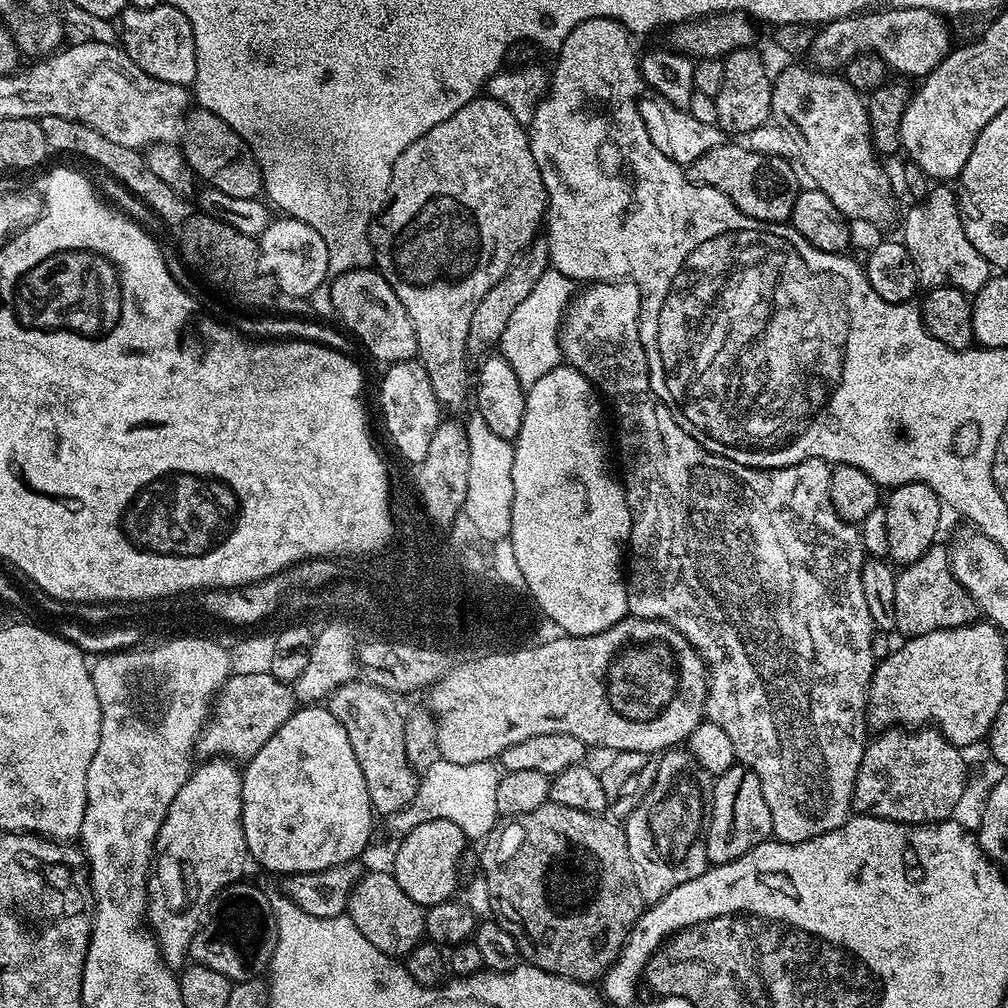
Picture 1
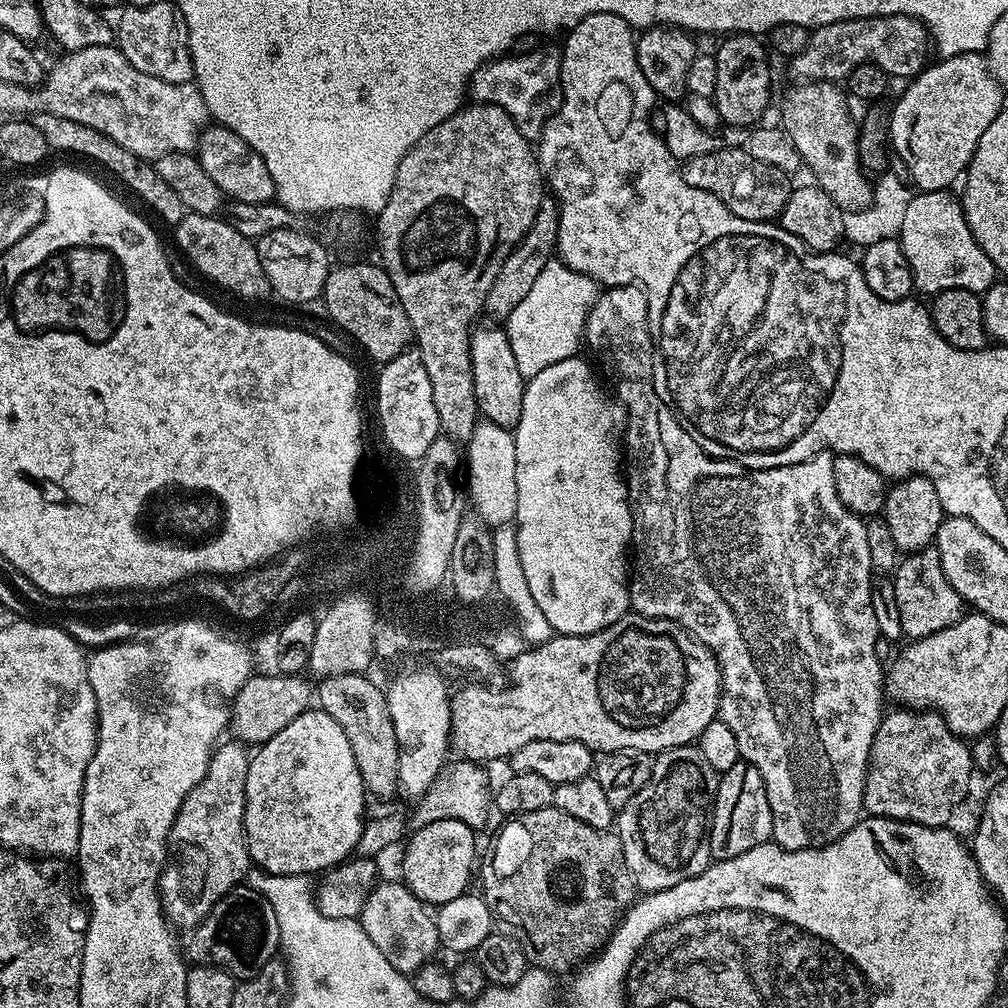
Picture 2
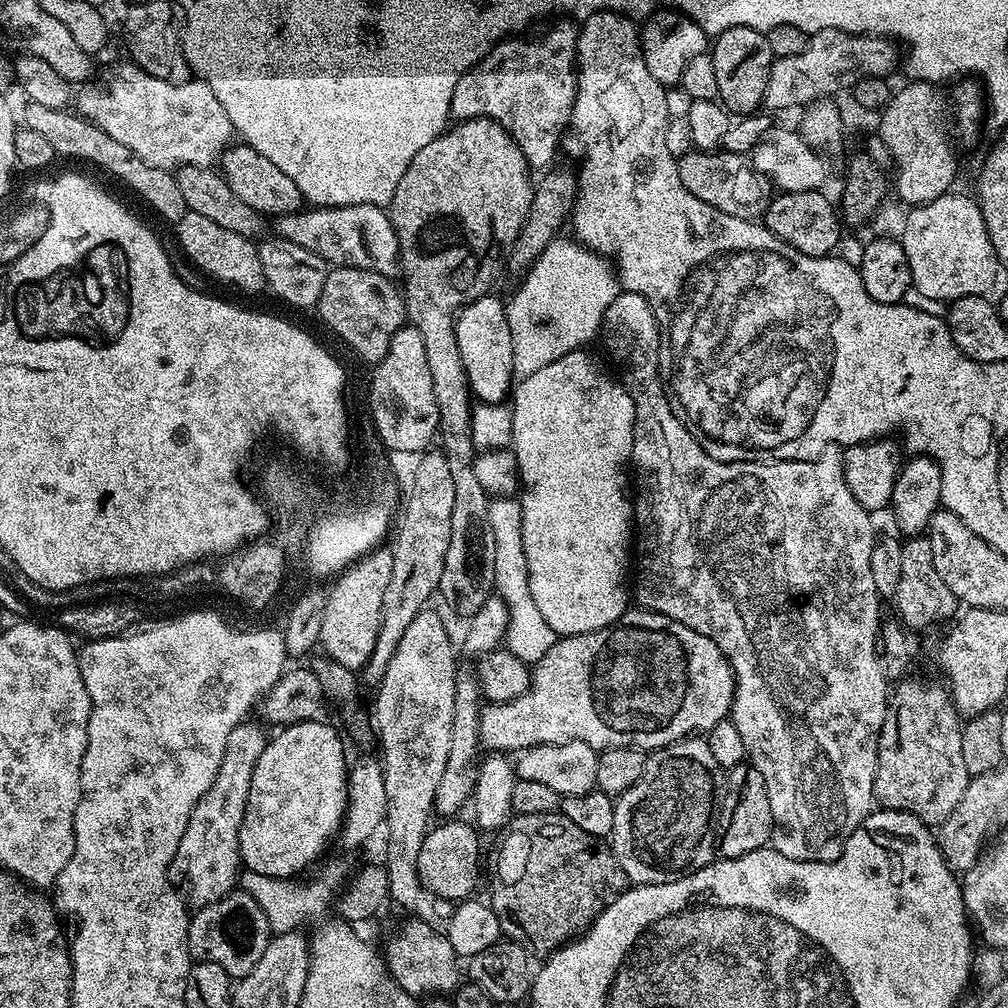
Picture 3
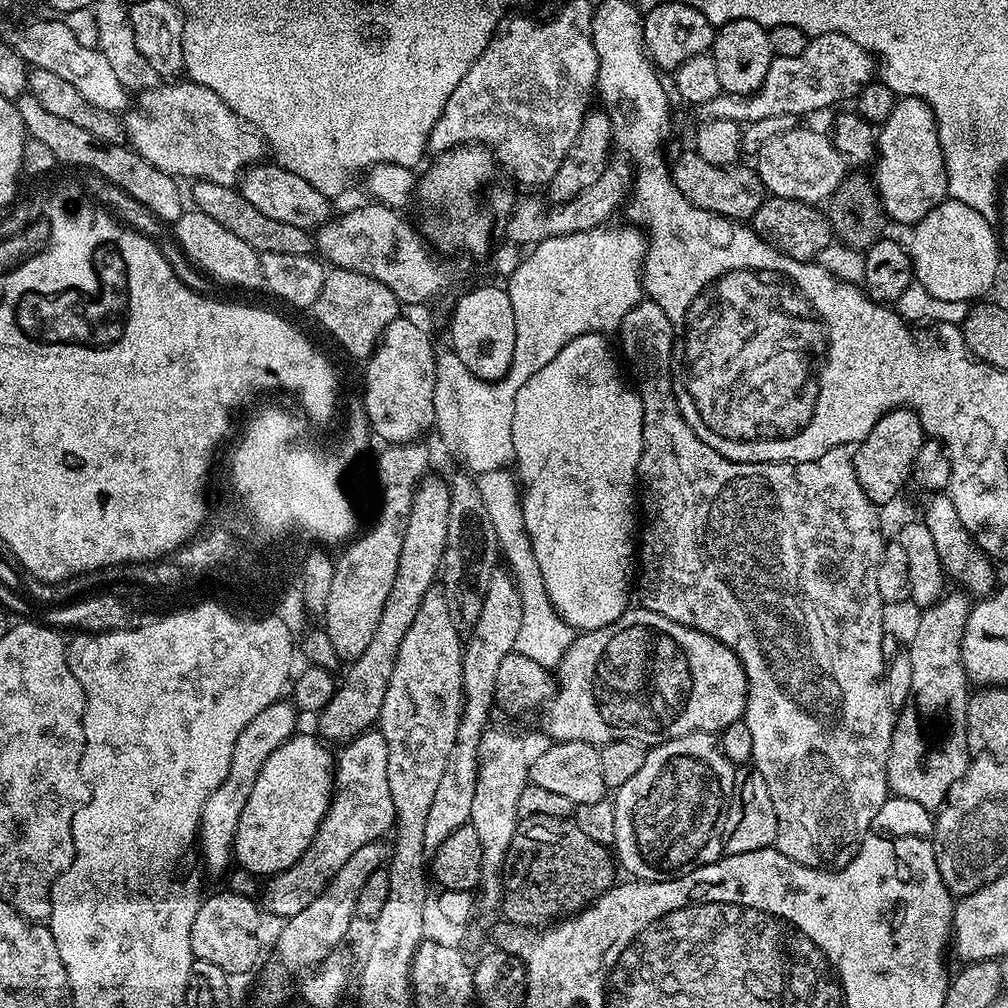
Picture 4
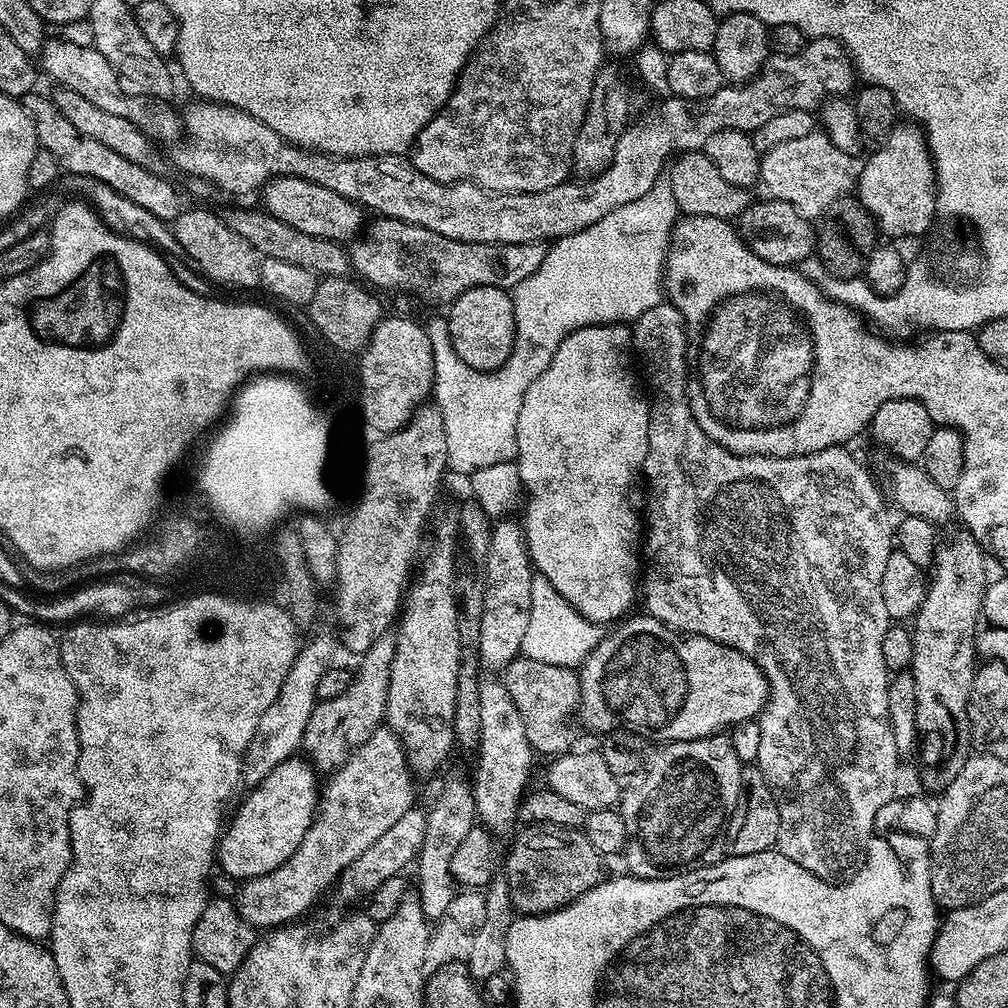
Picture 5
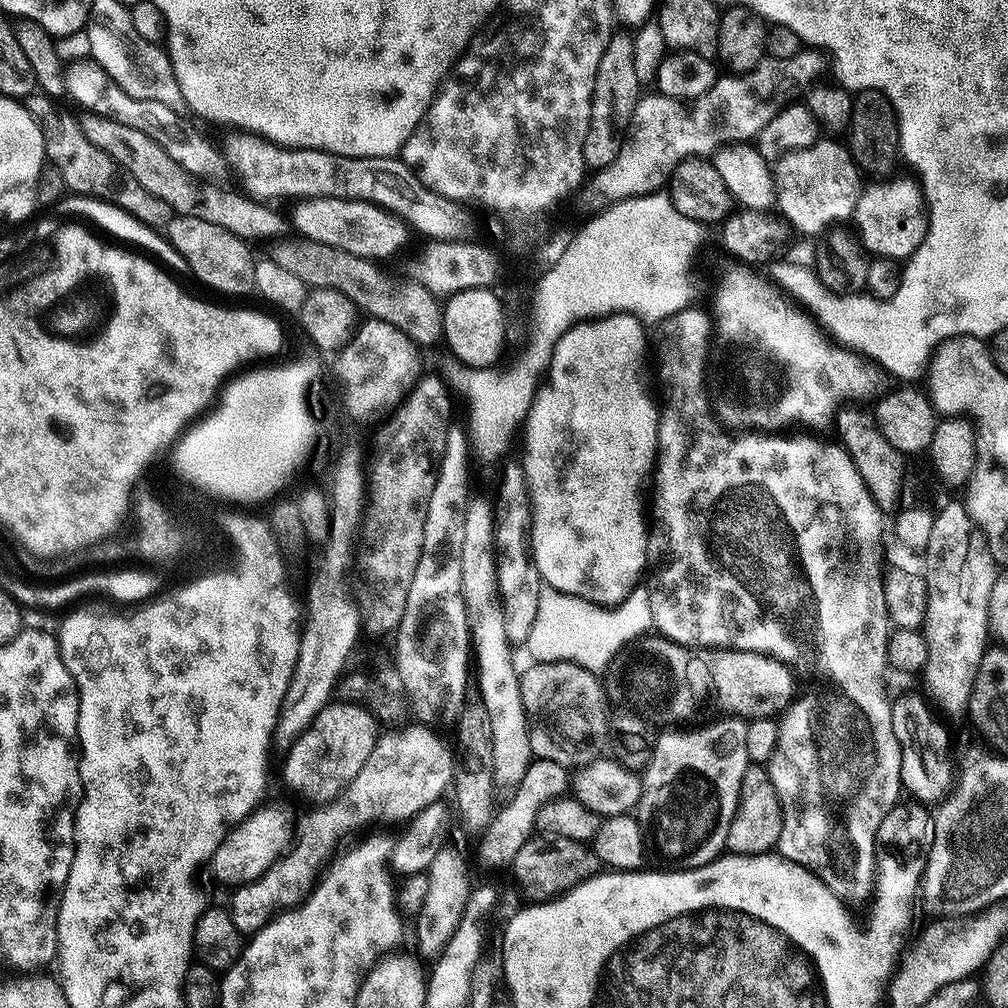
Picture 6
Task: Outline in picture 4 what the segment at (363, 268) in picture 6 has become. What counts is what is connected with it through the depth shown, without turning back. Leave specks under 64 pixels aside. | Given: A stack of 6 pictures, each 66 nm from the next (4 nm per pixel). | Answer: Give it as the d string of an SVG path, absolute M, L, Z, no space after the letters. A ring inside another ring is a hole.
M199 180L191 187L195 202L193 205L197 211L214 218L214 222L221 223L226 230L237 235L256 252L309 255L313 251L314 240L307 229L291 226L290 223L277 222L274 218L259 213L258 208L247 202L239 189L234 186L226 187L209 180Z

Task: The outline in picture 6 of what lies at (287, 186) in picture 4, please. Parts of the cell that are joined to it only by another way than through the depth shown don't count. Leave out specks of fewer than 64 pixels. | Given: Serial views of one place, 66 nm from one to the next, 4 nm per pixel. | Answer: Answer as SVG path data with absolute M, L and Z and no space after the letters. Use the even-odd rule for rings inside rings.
M305 196L293 204L296 205L292 208L290 224L297 228L295 231L301 237L375 262L383 262L387 256L394 255L410 235L408 225L399 216L365 200Z

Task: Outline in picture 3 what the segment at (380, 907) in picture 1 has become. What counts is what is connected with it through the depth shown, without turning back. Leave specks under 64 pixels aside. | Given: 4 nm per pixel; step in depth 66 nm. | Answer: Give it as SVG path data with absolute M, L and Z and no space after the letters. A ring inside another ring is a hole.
M412 918L412 921L389 942L388 952L386 951L386 965L392 980L403 992L409 992L417 998L455 993L462 983L462 968L456 963L458 957L445 933L419 918Z

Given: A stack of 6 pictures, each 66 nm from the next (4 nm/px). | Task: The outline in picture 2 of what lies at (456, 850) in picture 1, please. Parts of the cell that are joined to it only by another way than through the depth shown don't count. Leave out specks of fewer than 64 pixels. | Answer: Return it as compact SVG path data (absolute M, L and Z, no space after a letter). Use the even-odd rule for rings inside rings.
M454 820L430 822L415 829L407 837L408 845L404 848L403 883L428 906L439 906L467 893L468 883L474 880L472 867L476 864L476 836L477 833L465 822Z

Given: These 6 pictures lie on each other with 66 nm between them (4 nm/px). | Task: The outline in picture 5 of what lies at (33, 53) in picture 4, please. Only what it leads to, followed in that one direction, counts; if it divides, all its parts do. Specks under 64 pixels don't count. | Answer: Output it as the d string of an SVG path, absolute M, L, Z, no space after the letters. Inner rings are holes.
M61 38L45 39L44 46L38 55L38 64L41 69L48 71L48 76L62 88L78 90L82 98L87 98L89 102L94 102L94 106L99 106L101 110L106 110L109 114L118 114L122 118L130 118L134 126L138 126L148 135L148 139L153 142L160 140L179 141L182 136L182 118L178 112L171 108L167 99L156 99L154 97L134 97L128 96L119 85L114 66L110 64L99 53L95 47L76 46Z

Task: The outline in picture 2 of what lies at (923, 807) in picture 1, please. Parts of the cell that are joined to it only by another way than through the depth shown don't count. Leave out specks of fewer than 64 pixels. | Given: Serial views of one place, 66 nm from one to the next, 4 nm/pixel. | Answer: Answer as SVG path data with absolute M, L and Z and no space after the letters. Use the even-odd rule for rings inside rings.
M903 706L897 707L895 709L897 712L891 712L891 710L885 711L880 718L880 725L878 726L878 730L874 734L874 742L872 743L872 749L870 750L870 758L868 759L868 773L866 774L866 782L864 783L864 812L867 813L868 816L885 816L888 820L905 820L906 822L910 822L911 824L921 824L922 826L926 826L927 828L942 828L945 827L949 823L948 819L951 818L952 815L956 812L956 807L959 806L960 803L964 800L964 795L968 792L968 787L972 784L972 772L974 773L974 765L972 763L972 750L971 747L961 737L955 736L950 730L950 726L946 726L946 722L941 718L939 712L934 712L931 710L913 710L910 708L905 708Z

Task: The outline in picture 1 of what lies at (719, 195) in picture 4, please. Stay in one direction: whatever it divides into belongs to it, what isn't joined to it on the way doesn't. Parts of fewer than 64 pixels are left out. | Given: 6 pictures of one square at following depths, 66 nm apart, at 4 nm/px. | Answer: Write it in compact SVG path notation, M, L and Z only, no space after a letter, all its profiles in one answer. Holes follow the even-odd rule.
M725 142L707 150L687 165L686 175L693 184L705 184L726 194L726 198L730 198L730 202L734 202L734 206L738 206L738 210L750 218L784 222L791 217L794 202L802 191L802 183L796 177L797 169L794 164L792 169L790 161L782 156L758 154L740 142Z

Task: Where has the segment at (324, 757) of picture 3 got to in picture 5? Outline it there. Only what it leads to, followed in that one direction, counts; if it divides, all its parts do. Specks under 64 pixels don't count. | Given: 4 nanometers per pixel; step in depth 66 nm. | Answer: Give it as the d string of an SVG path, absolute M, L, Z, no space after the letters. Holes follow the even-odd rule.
M304 758L283 760L274 766L261 784L249 791L252 793L241 802L236 817L229 824L227 821L216 850L218 868L237 882L245 882L282 866L297 850L317 812L316 779L315 767Z

